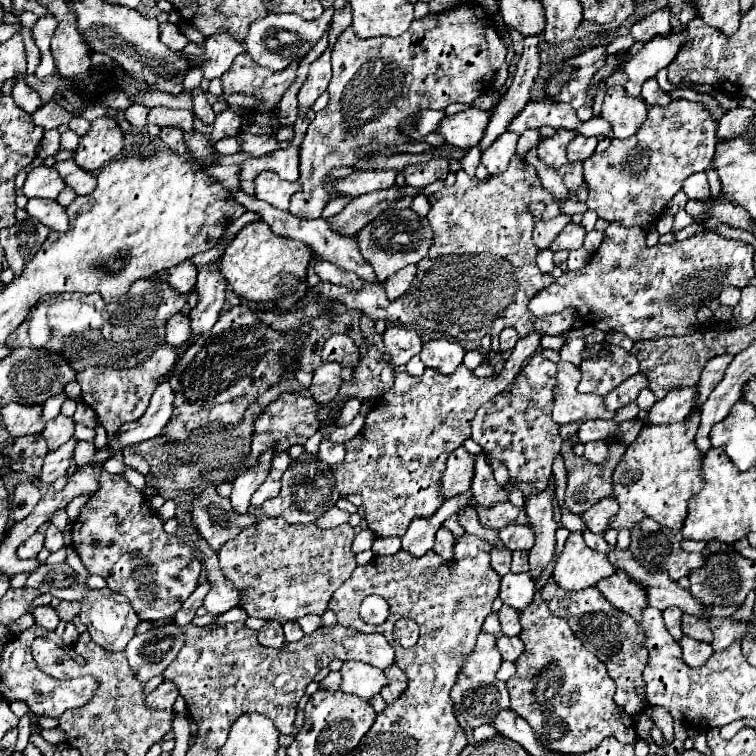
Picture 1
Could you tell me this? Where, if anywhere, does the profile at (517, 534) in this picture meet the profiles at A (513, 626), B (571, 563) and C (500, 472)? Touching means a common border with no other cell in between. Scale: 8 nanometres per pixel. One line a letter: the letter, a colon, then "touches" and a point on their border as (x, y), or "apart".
A: apart
B: apart
C: apart

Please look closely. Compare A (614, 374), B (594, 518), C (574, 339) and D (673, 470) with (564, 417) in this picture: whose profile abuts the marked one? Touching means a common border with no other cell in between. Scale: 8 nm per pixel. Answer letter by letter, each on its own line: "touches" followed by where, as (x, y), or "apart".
A: touches (585, 392)
B: apart
C: touches (570, 362)
D: apart

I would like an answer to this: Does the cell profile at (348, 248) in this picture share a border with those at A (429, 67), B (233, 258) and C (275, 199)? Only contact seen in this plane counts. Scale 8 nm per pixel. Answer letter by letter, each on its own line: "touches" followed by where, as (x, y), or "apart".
A: touches (302, 218)
B: touches (287, 236)
C: touches (270, 204)

